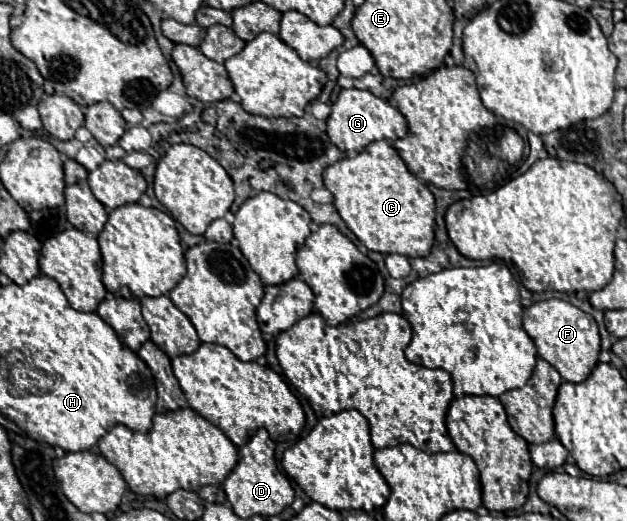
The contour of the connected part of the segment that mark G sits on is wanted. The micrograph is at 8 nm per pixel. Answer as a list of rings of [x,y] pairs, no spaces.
[[[347,88],[341,90],[337,100],[331,104],[331,114],[327,118],[327,136],[343,152],[361,152],[375,140],[395,142],[407,134],[407,122],[403,114],[389,102],[373,96],[369,90]]]

